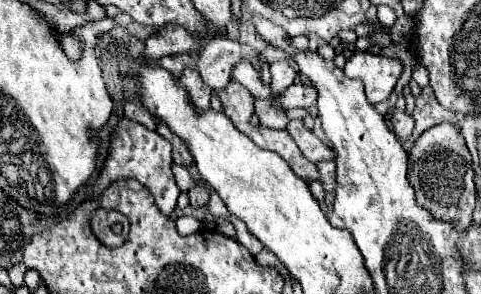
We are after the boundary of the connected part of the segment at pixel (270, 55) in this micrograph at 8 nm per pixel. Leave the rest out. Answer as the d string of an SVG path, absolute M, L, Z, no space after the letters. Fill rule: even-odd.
M272 46L267 47L265 51L261 52L261 57L268 62L285 60L296 73L299 71L296 62L290 55Z

